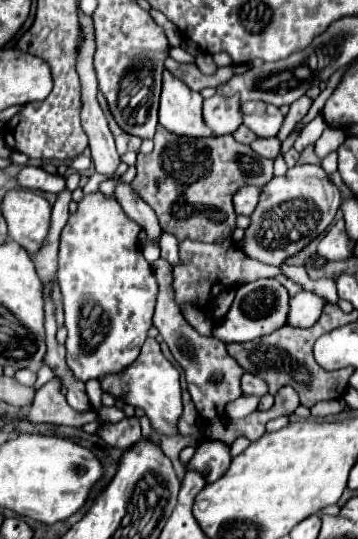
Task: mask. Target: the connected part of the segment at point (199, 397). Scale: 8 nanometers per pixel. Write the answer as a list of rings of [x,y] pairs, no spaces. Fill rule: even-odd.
[[[157,259],[153,263],[153,275],[159,283],[159,295],[157,295],[157,307],[155,307],[155,319],[153,325],[159,329],[161,337],[165,339],[165,343],[169,345],[175,361],[183,367],[185,371],[185,381],[187,381],[187,389],[191,393],[191,399],[199,411],[199,417],[203,421],[211,423],[211,437],[209,439],[219,439],[225,443],[233,443],[235,437],[239,433],[243,433],[249,441],[257,441],[263,433],[265,433],[265,423],[271,419],[277,419],[281,415],[293,415],[295,409],[299,407],[299,397],[291,387],[283,387],[281,391],[277,391],[275,395],[275,405],[269,411],[255,411],[253,415],[249,415],[247,419],[241,421],[233,421],[225,417],[225,405],[237,397],[241,397],[241,387],[239,387],[239,379],[245,373],[239,363],[235,363],[235,359],[231,359],[231,355],[227,355],[225,343],[213,337],[201,337],[183,317],[181,309],[175,307],[173,299],[171,299],[171,265],[163,259]]]

